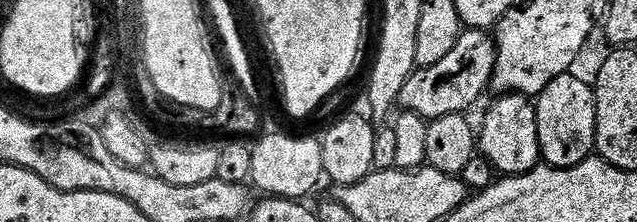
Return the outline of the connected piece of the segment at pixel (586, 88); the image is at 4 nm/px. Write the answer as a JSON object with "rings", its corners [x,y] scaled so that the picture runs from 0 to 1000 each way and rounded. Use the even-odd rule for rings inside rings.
{"rings":[[[903,329],[881,333],[843,437],[849,716],[867,752],[903,752],[936,676],[936,450],[931,392]]]}

